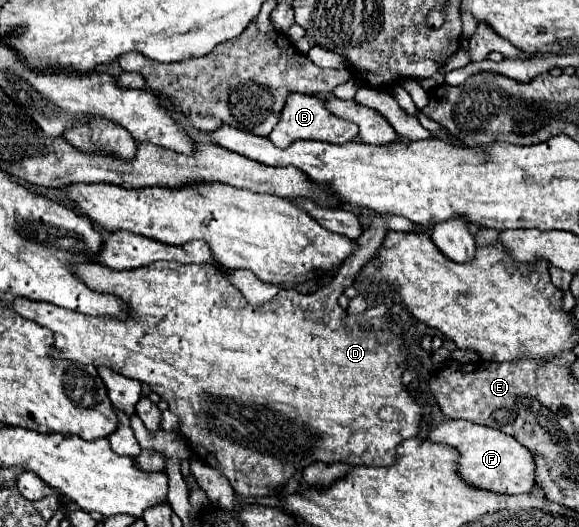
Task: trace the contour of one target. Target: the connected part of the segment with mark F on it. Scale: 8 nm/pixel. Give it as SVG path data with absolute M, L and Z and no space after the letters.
M451 419L451 421L437 425L429 433L429 439L435 443L451 445L461 453L459 473L471 485L477 485L477 487L489 489L489 491L497 491L497 493L509 493L509 495L531 493L531 489L535 487L533 453L527 447L523 447L521 443L517 443L511 435L505 435L491 427L475 425L469 421Z

